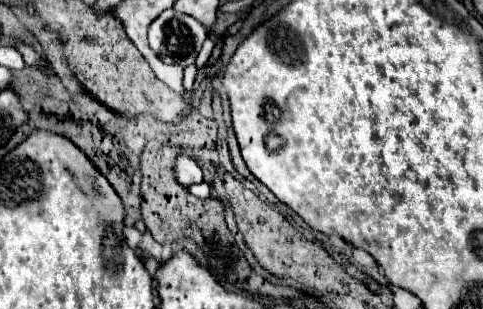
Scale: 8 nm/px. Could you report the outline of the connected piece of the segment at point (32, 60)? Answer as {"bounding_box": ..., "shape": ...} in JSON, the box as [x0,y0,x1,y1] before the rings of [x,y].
{"bounding_box":[16,44,42,66],"shape":[[[18,44],[16,48],[18,48],[18,52],[24,56],[24,62],[26,62],[28,66],[38,66],[38,64],[42,62],[42,58],[40,58],[32,48],[28,48],[28,46],[24,46],[24,44]]]}

